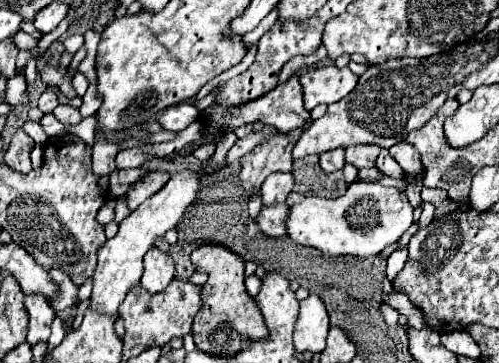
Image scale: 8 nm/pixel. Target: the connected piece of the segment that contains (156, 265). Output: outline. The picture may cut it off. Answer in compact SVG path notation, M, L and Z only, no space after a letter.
M153 248L145 254L145 272L141 276L141 286L149 292L149 294L157 294L161 290L165 290L169 286L169 282L173 280L175 274L175 266L169 254Z

